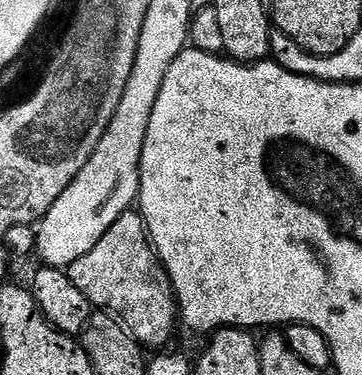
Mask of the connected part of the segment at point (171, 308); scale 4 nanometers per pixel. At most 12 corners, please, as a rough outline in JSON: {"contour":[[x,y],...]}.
{"contour":[[137,211],[68,271],[147,349],[180,324]]}

